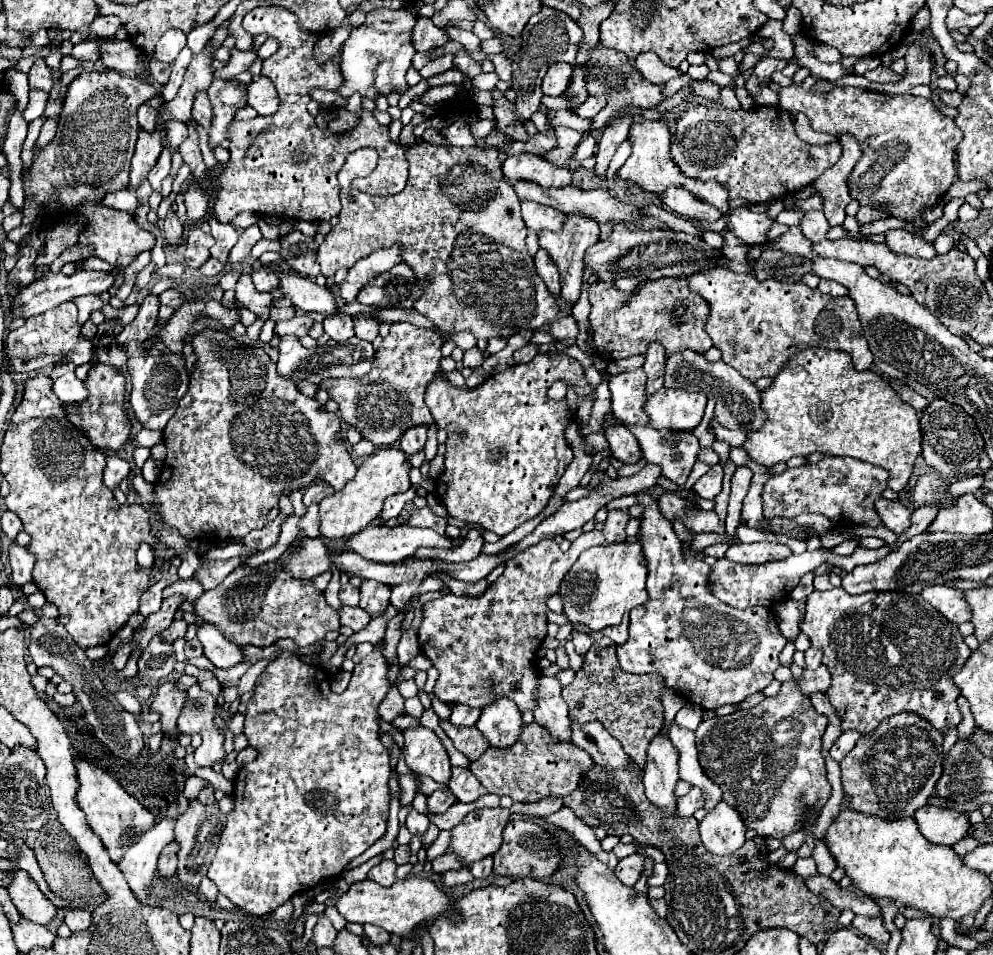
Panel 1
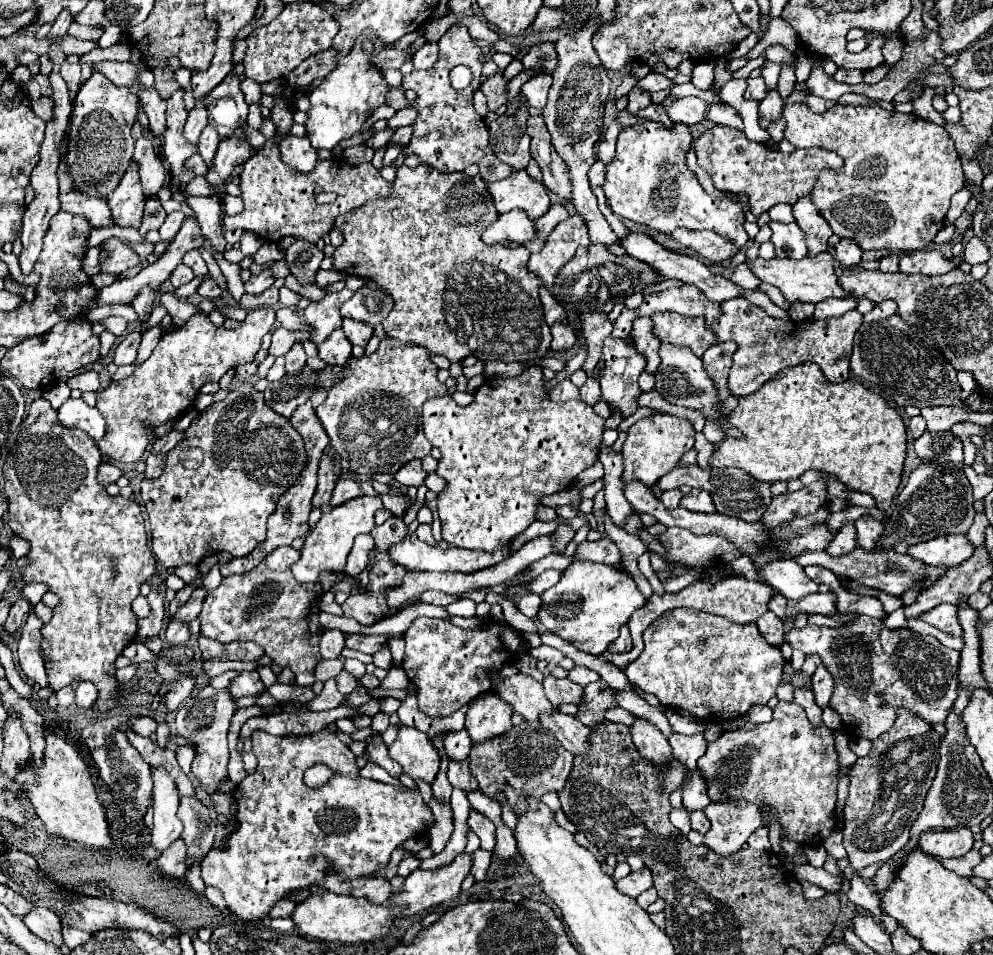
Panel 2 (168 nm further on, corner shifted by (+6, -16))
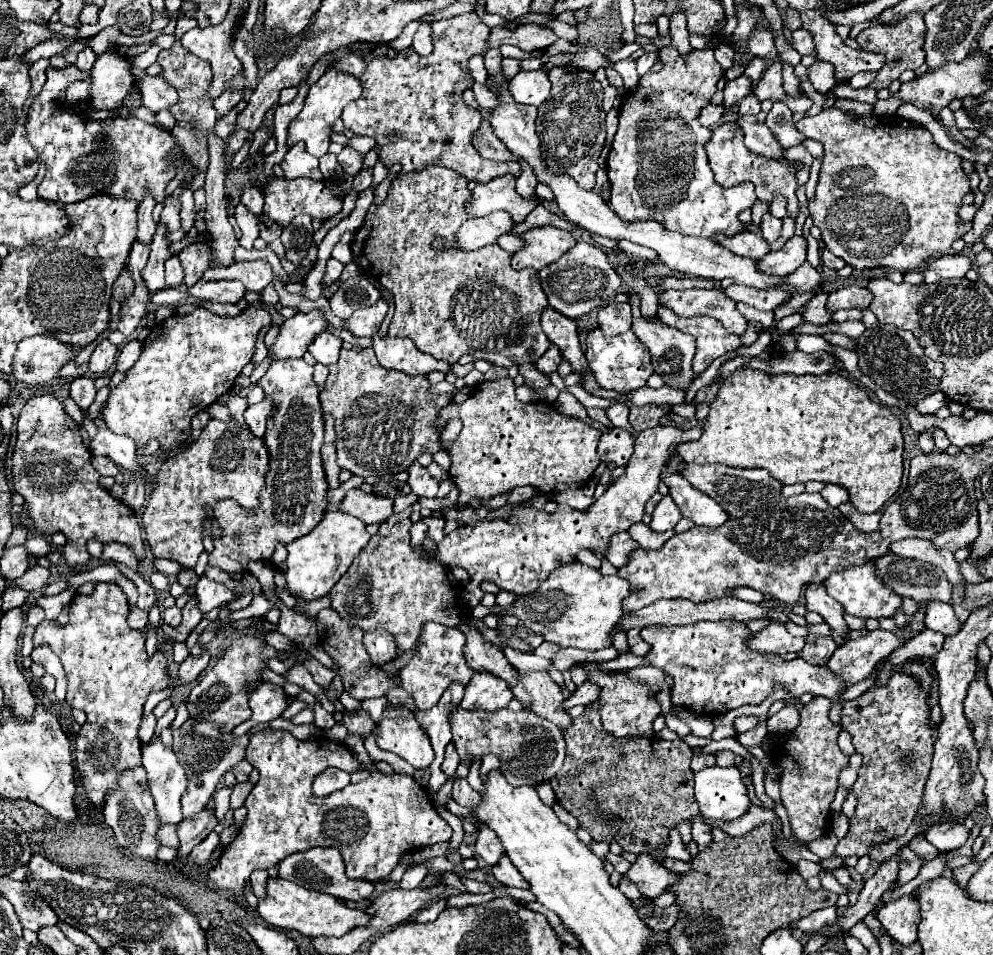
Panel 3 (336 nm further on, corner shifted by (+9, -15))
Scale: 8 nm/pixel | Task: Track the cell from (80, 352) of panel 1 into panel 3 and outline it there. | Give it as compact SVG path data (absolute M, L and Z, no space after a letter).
M78 377L70 383L70 397L76 401L78 407L88 409L96 397L96 387L92 377Z

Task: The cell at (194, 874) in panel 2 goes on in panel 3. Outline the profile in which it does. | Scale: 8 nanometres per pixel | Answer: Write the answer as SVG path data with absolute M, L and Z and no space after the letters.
M254 683L252 691L250 691L250 709L252 709L252 717L248 721L244 721L242 725L238 725L230 737L238 739L242 737L248 729L252 729L258 723L266 723L272 721L276 717L280 717L280 713L286 709L286 699L288 695L282 691L280 685L274 683Z

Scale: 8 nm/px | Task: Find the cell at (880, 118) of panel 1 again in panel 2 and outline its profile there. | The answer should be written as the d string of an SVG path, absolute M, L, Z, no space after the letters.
M787 104L785 108L785 120L787 120L787 130L785 130L785 138L795 146L795 148L811 148L811 146L817 146L817 148L825 148L825 150L835 150L843 160L843 168L839 170L821 170L815 186L813 186L813 204L817 204L817 210L821 212L821 216L825 216L827 224L831 226L833 234L839 236L841 240L843 238L849 238L857 244L861 244L861 250L889 250L889 254L905 254L905 252L917 252L917 250L923 250L923 248L929 248L933 246L933 240L937 236L937 232L945 226L945 214L949 210L949 200L955 192L959 192L963 186L965 186L965 174L963 174L963 168L961 168L961 158L957 156L957 150L955 150L955 144L951 140L951 136L945 132L943 126L937 126L933 122L927 122L919 116L913 116L913 114L901 114L901 112L889 112L889 110L883 110L879 106L843 106L843 104L837 104L829 110L825 110L823 114L813 114L809 110L807 104Z

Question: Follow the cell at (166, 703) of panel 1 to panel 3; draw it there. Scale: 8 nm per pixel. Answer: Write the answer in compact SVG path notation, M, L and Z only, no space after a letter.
M204 651L200 657L192 657L192 655L190 655L190 657L188 657L186 661L182 661L180 667L178 667L178 683L180 683L182 687L194 683L194 681L198 679L198 675L206 669L208 661L210 661L210 655L208 655L206 651Z

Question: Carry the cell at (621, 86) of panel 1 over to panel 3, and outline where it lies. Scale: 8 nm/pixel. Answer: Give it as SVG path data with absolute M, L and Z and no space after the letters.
M708 103L708 105L700 111L698 121L700 121L704 127L714 127L714 125L720 121L722 113L724 113L724 107L722 107L722 105L712 105L712 103Z

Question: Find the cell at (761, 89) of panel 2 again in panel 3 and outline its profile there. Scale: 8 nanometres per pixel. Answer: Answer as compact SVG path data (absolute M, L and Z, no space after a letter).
M742 75L742 77L736 77L732 81L726 83L726 93L724 93L724 105L730 107L734 103L738 103L742 97L746 97L748 93L752 93L752 81Z

